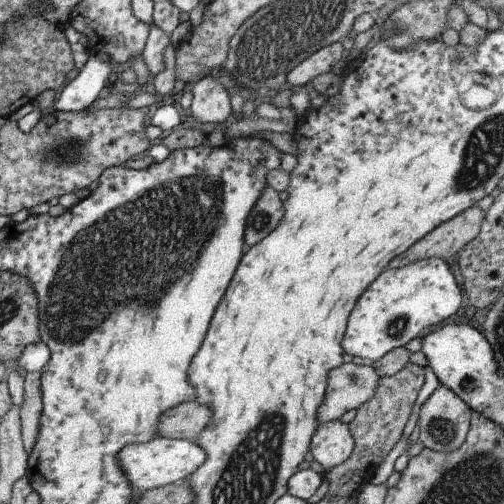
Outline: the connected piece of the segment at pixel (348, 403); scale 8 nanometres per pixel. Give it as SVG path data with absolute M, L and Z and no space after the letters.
M352 361L331 369L326 378L324 401L316 414L318 427L366 403L373 396L379 378L371 365L357 365Z

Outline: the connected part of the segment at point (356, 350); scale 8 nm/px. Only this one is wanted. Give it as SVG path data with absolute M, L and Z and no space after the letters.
M431 257L403 265L397 268L385 268L375 280L367 286L361 298L353 305L347 318L347 330L343 338L343 350L351 356L360 356L365 360L377 360L390 350L403 347L409 340L417 337L423 328L429 328L443 322L451 314L455 314L461 306L461 292L447 264L442 258Z

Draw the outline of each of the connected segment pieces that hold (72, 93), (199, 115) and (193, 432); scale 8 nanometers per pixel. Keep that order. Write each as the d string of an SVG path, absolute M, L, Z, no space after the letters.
M90 53L81 71L61 90L53 103L54 110L81 111L102 96L110 86L108 62L112 61L103 53Z
M202 75L190 88L190 114L199 122L217 122L231 119L230 96L212 75Z
M183 402L158 416L157 436L167 439L183 439L194 442L194 438L210 421L209 410L195 402Z

